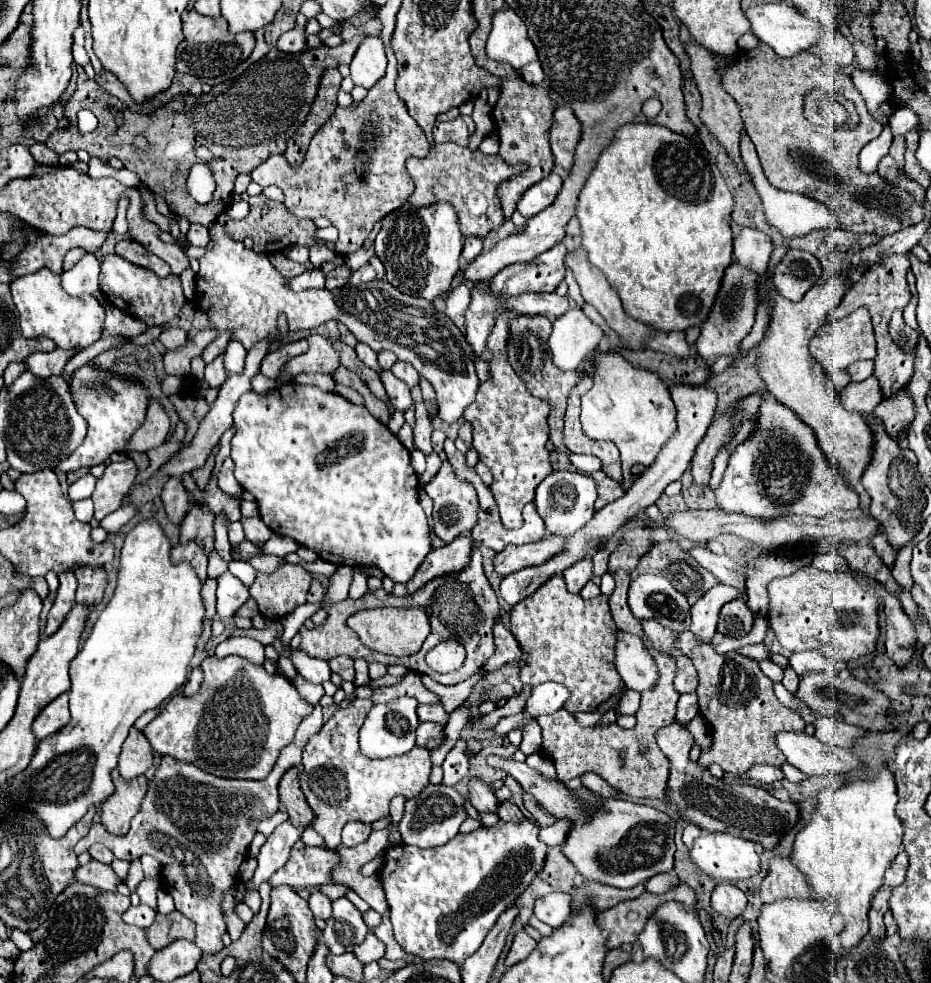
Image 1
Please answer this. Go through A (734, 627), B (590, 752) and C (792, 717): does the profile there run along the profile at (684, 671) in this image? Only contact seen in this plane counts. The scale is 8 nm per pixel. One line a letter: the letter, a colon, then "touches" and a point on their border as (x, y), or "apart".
A: apart
B: touches (674, 677)
C: touches (693, 667)

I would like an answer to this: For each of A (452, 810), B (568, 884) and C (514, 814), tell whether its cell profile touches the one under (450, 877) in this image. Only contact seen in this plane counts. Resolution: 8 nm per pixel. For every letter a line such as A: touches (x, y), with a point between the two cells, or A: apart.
A: touches (430, 847)
B: touches (543, 861)
C: touches (512, 821)

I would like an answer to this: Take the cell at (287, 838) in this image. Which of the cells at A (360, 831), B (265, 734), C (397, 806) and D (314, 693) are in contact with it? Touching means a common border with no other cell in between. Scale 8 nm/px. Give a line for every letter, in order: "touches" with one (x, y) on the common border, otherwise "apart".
A: apart
B: apart
C: apart
D: apart

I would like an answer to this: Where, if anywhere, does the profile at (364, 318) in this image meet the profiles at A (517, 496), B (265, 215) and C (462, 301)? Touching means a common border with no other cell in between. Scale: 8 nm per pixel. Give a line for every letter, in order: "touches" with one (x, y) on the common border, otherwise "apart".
A: touches (473, 400)
B: touches (232, 237)
C: touches (453, 322)

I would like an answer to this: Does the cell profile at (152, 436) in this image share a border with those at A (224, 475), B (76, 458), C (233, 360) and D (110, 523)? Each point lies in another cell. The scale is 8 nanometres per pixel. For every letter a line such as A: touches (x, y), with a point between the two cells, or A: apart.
A: apart
B: touches (139, 426)
C: apart
D: apart

